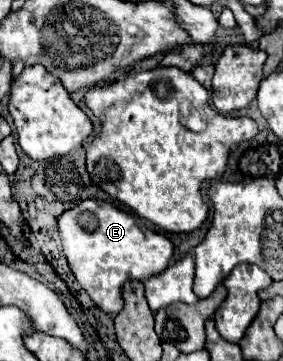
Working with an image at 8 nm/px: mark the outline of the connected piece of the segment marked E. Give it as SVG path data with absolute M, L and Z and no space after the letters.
M84 199L76 207L64 211L58 217L58 233L74 277L96 307L112 317L124 303L120 291L122 285L126 281L146 281L148 277L164 271L174 255L174 247L168 237L144 227L136 215L102 199Z

